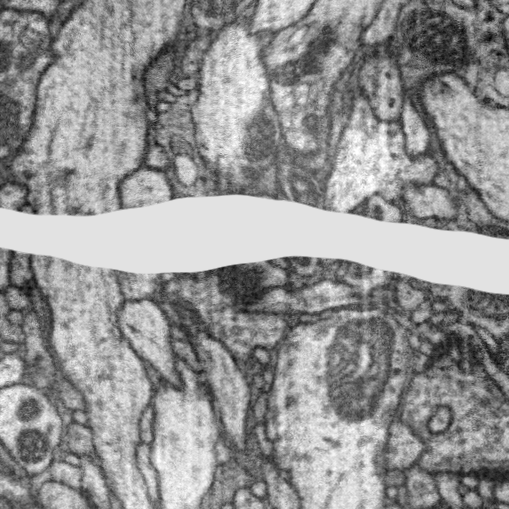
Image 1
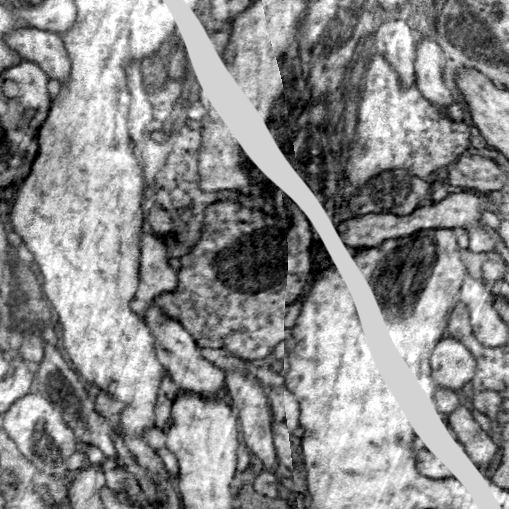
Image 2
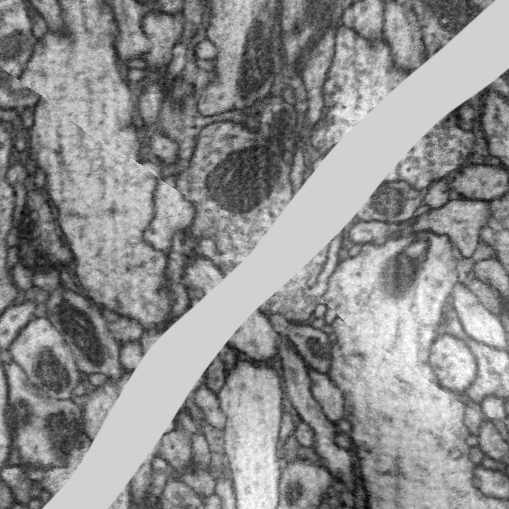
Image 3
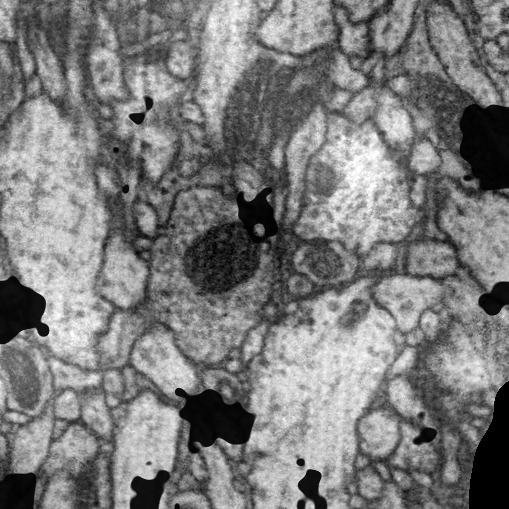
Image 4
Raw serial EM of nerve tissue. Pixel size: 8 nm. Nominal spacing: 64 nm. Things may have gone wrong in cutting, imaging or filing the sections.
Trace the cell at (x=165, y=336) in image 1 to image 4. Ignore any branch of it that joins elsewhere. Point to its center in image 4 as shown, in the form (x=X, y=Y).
(x=156, y=354)

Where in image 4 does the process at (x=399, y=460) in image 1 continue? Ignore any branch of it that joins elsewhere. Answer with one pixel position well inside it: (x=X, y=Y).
(x=380, y=431)

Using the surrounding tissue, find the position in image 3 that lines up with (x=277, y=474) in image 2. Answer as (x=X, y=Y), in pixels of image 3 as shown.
(x=320, y=431)

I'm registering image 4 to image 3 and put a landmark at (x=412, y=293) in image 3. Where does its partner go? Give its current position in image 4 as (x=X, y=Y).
(x=346, y=365)

